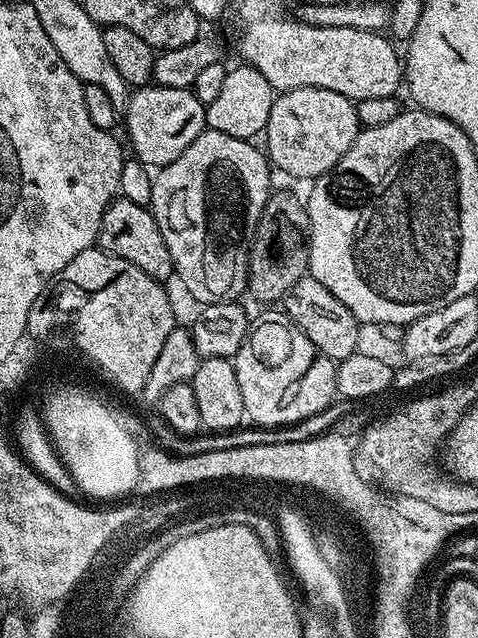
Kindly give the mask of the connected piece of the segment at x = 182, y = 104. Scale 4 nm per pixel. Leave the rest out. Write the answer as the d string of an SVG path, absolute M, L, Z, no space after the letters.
M150 84L134 89L125 103L123 126L133 145L132 157L150 168L160 168L179 160L183 152L206 127L206 106L193 94L192 89L163 87Z

